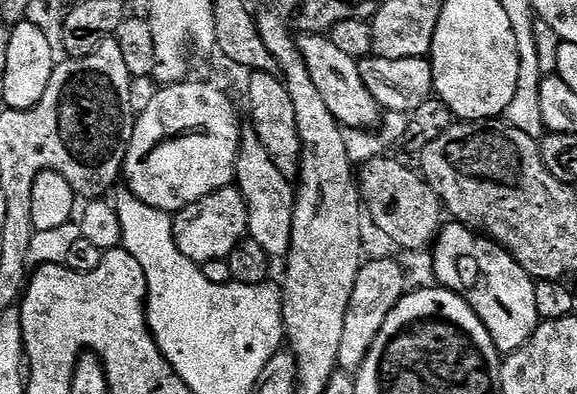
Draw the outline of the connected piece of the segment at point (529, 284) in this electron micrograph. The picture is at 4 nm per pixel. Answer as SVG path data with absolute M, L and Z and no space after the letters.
M448 222L441 227L431 252L435 283L456 292L468 303L482 326L490 330L490 338L494 338L494 346L501 354L516 352L531 338L542 323L534 302L536 281L522 270L515 256L496 241L459 222Z

